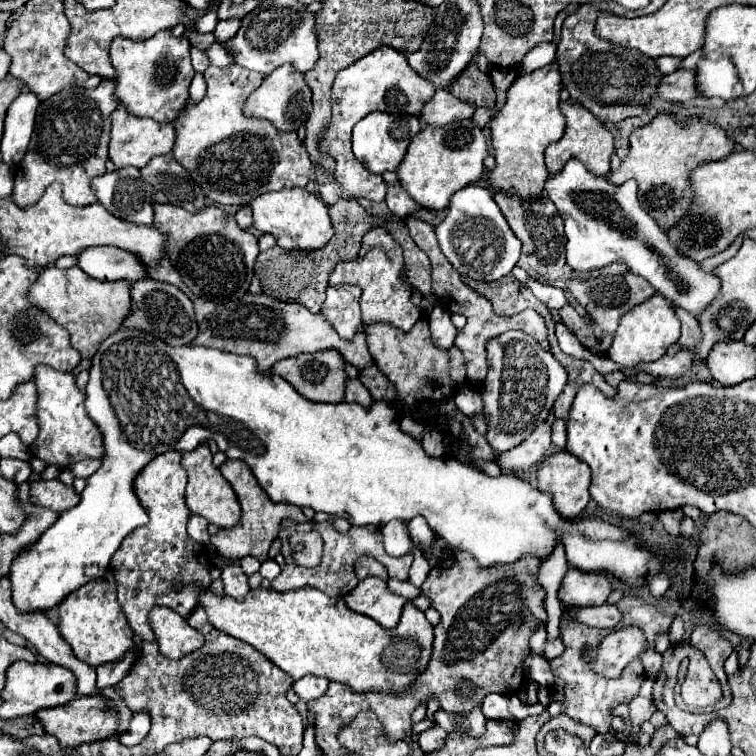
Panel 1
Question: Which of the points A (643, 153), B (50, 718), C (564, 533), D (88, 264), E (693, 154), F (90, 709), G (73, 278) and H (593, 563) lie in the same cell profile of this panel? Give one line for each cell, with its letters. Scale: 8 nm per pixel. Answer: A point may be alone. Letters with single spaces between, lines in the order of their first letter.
A E
B F
C H
D
G

